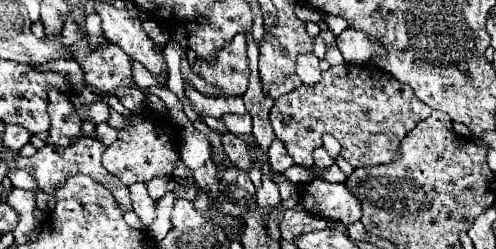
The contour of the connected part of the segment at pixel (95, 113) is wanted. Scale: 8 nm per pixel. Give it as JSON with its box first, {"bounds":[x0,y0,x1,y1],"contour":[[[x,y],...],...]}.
{"bounds":[76,103,112,123],"contour":[[[92,103],[86,109],[76,109],[76,113],[82,115],[82,119],[94,121],[94,123],[102,123],[102,121],[108,121],[108,117],[112,113],[112,107],[108,107],[106,103]]]}

